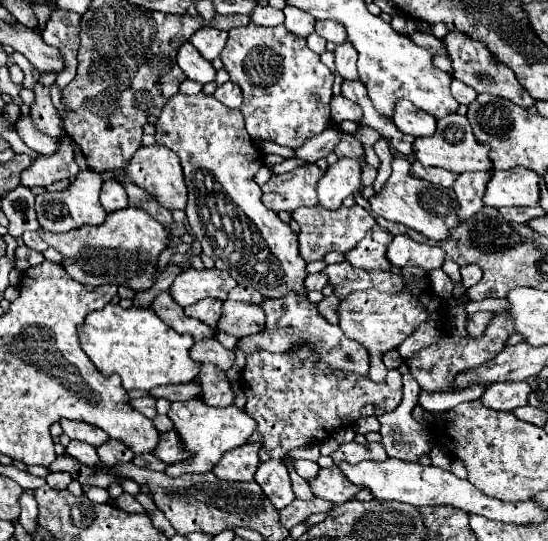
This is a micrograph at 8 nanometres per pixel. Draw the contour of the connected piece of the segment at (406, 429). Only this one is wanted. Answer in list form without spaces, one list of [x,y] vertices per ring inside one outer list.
[[[404,375],[404,399],[402,403],[378,417],[382,445],[390,457],[400,457],[406,461],[418,461],[422,453],[432,449],[432,435],[412,417],[412,409],[418,405],[420,385],[412,375]]]

